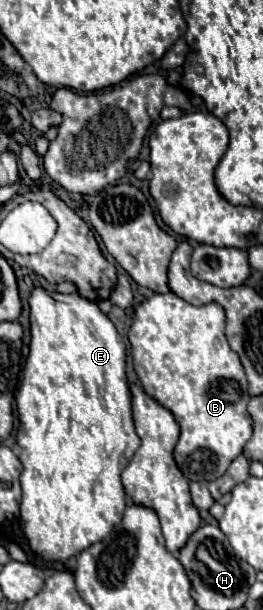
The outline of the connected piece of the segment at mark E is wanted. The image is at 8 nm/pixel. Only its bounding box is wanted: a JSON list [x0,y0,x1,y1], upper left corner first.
[16,288,140,562]

